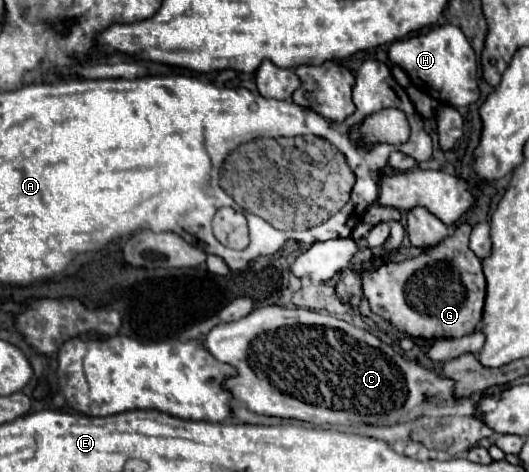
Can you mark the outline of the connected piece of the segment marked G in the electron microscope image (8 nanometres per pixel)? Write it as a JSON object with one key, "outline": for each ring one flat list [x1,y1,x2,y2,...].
{"outline":[[460,223,454,235,424,255,402,263,386,263,372,273,364,273,362,289,370,309,412,337,440,339,472,333,482,321,486,279,482,261,468,247,470,231,472,227,468,223]]}

